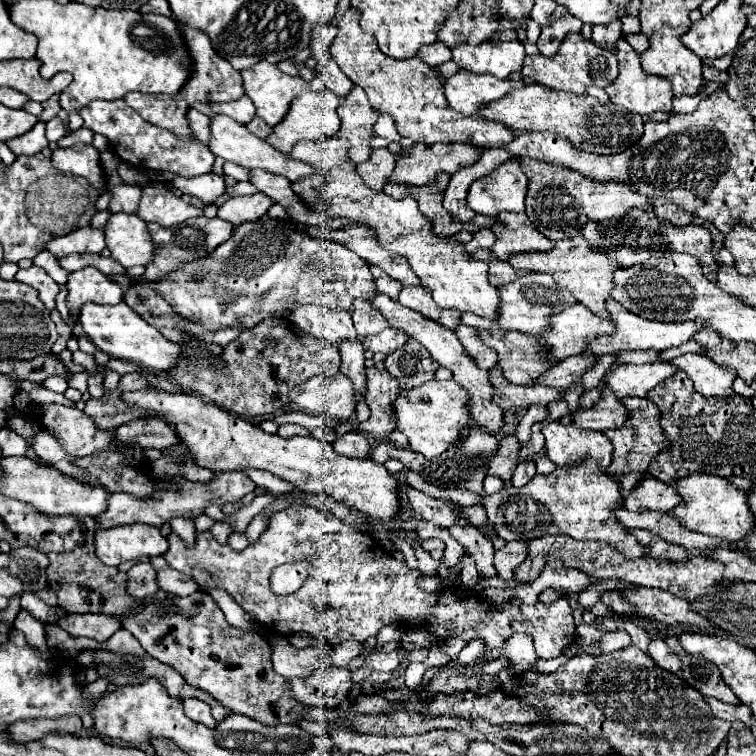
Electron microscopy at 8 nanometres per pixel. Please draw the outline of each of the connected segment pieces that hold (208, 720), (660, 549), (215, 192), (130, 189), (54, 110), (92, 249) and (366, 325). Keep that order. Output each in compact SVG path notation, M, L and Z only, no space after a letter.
M184 699L182 705L184 705L186 717L190 717L192 721L202 723L206 727L216 727L216 721L212 719L210 709L208 709L208 703L202 703L200 699Z
M632 529L632 535L640 541L640 545L650 549L650 555L656 559L670 559L670 561L684 561L690 559L688 551L676 543L668 543L660 539L658 535L652 535L650 531L644 529Z
M209 173L190 179L177 177L173 180L173 187L180 189L183 194L199 198L205 205L214 203L225 191L224 174Z
M114 185L110 187L110 213L134 213L138 209L142 189L136 185Z
M52 95L48 101L44 101L44 111L42 111L42 121L46 123L46 121L50 121L52 117L56 117L58 115L58 111L60 111L62 107L60 107L60 103L58 103L58 95Z
M92 227L76 229L64 237L46 243L46 251L52 253L56 259L62 259L72 253L100 253L104 247L104 231Z
M354 299L352 305L354 305L352 319L354 319L354 325L356 325L356 331L358 331L360 339L364 339L368 335L376 335L382 329L390 327L390 323L382 317L382 313L376 307L372 307L368 301Z

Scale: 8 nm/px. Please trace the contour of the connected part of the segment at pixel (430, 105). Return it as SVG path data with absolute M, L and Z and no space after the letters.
M350 7L338 21L338 35L330 45L330 55L350 81L366 91L370 105L378 105L380 113L392 115L396 131L402 137L410 137L414 143L432 145L438 141L470 141L478 147L498 147L514 139L514 133L502 123L488 121L480 115L460 115L458 111L452 111L444 99L444 83L438 71L418 57L396 61L382 55L374 35L362 31L360 13L354 7Z

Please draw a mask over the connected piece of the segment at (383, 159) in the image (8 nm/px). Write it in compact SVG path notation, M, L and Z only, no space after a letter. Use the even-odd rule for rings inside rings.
M376 149L366 163L358 165L358 175L370 189L382 191L388 183L388 175L392 175L392 167L394 155L388 149Z

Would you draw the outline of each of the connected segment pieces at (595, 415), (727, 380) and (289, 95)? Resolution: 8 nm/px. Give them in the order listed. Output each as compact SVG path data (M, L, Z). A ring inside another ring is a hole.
M604 391L602 399L588 411L578 409L572 413L572 423L576 427L584 429L596 429L596 431L606 431L606 429L616 429L622 427L628 419L628 409L624 409L624 403L612 391Z
M686 353L672 361L678 369L686 371L694 381L694 387L704 397L732 397L736 391L732 389L734 379L738 377L732 367L724 367L708 359L706 355Z
M264 61L256 63L256 65L250 67L250 69L244 69L244 71L242 71L242 79L244 79L244 91L246 91L246 95L252 99L254 107L256 107L256 115L258 115L260 119L264 119L270 127L278 125L278 123L284 119L284 115L288 113L290 103L292 103L292 99L294 99L296 95L311 91L310 82L307 83L302 77L284 75L282 71L276 69L276 65L270 65L270 63L264 63Z

